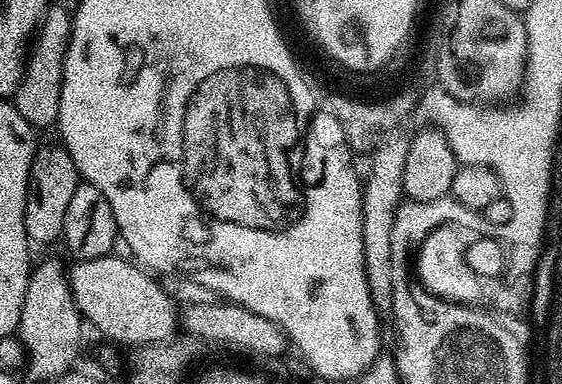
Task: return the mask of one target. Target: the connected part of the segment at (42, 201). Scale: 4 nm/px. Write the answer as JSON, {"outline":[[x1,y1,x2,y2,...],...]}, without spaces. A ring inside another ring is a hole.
{"outline":[[61,143,46,144,43,148,41,145,35,151,24,206,24,230,31,242,35,245,50,244,53,240,63,239,62,231,64,218,68,214,68,202,72,202,72,194,76,194,79,183,76,162,72,162,68,150]]}

